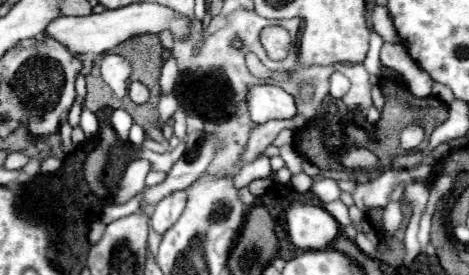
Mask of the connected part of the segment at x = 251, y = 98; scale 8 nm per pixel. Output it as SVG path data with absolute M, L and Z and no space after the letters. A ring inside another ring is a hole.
M250 85L246 91L246 103L254 123L290 119L296 115L294 97L276 85Z

